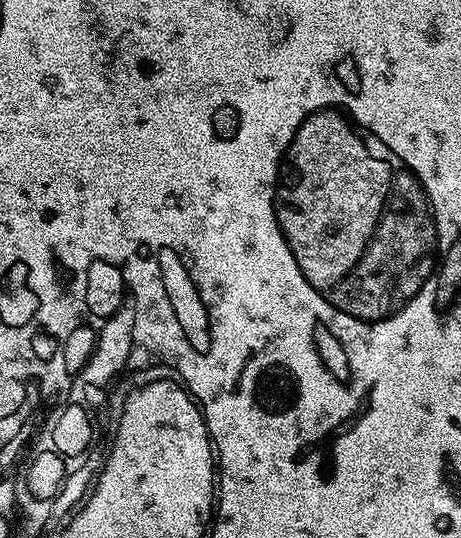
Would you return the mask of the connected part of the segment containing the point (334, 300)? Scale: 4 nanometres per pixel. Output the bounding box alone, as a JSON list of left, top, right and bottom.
[328,161,445,325]

